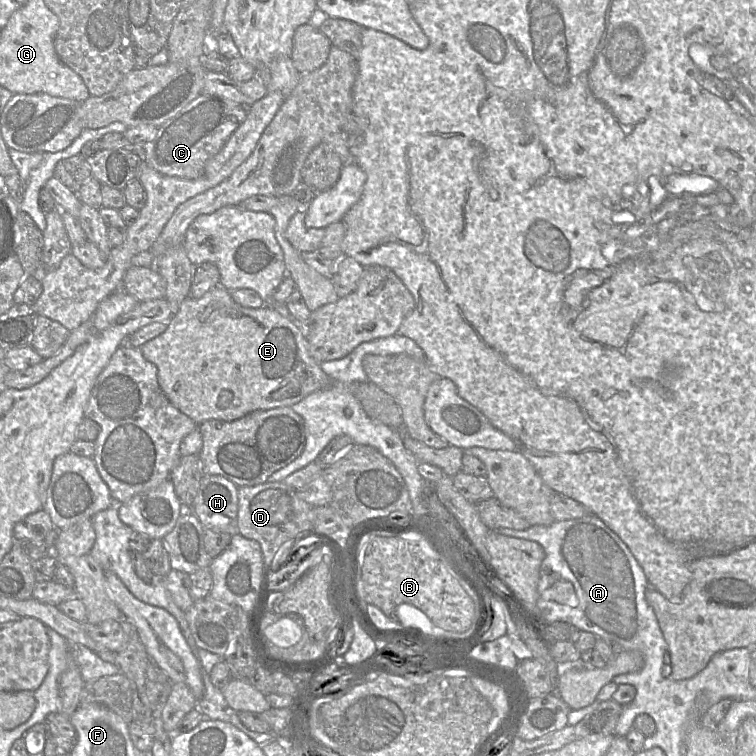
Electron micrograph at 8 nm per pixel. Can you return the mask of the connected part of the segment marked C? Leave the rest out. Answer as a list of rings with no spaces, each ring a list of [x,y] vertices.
[[[201,93],[162,124],[152,141],[143,145],[143,162],[167,176],[196,179],[204,174],[208,160],[220,151],[246,116],[247,107],[229,99]]]

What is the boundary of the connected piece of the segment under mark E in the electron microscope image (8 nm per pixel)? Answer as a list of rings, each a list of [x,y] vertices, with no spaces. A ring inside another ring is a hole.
[[[221,285],[213,287],[198,299],[190,296],[185,298],[176,314],[169,319],[166,330],[159,336],[141,345],[140,351],[147,361],[157,367],[158,384],[170,403],[198,425],[209,419],[233,421],[256,410],[292,406],[312,392],[328,388],[334,383],[333,379],[321,369],[319,362],[311,356],[309,344],[301,325],[284,317],[270,305],[263,305],[260,308],[241,306],[233,300],[230,291]]]

